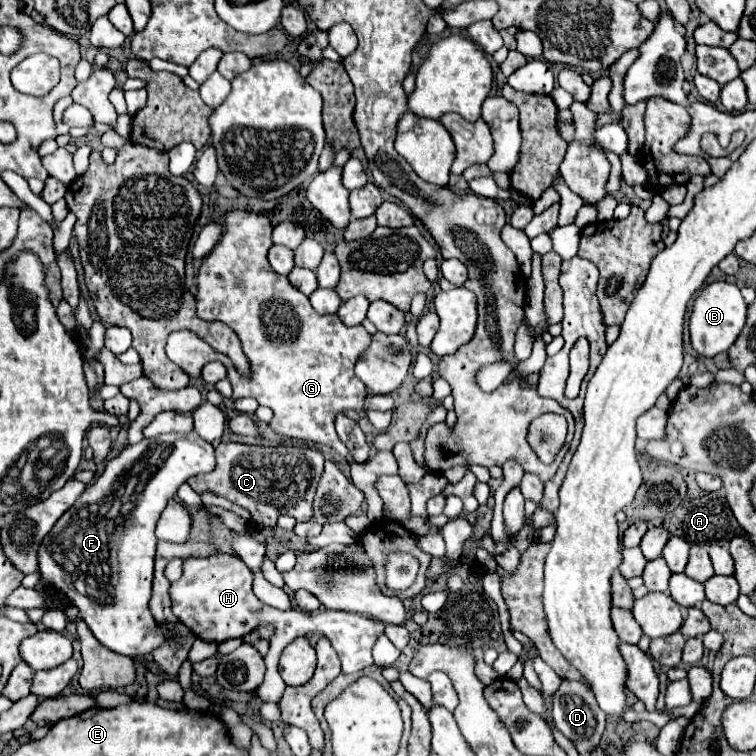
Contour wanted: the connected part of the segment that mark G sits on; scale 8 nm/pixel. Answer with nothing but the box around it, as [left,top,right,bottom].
[165,209,397,521]

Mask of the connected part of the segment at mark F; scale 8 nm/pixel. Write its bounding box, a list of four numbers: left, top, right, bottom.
[41,435,213,659]

